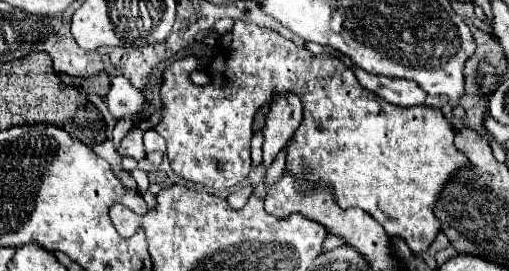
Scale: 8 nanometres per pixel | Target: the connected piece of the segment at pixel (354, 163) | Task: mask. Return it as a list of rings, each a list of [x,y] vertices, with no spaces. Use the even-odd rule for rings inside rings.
[[[236,21],[236,23],[234,23],[234,27],[232,27],[232,31],[230,31],[230,33],[226,33],[226,35],[222,35],[222,37],[220,37],[220,39],[218,39],[218,45],[216,45],[216,49],[218,49],[218,55],[220,55],[220,61],[222,61],[222,63],[212,63],[212,65],[210,65],[210,67],[208,67],[208,69],[204,69],[204,67],[202,67],[202,65],[200,65],[200,61],[198,61],[198,59],[196,59],[196,57],[192,57],[192,55],[188,55],[188,57],[184,57],[184,59],[180,59],[180,61],[174,61],[174,63],[172,63],[172,65],[170,65],[170,67],[168,67],[168,69],[166,69],[166,71],[164,71],[164,81],[162,81],[162,87],[160,87],[160,97],[162,97],[162,119],[160,119],[160,121],[158,121],[158,123],[156,123],[156,125],[152,125],[152,129],[154,129],[154,131],[158,131],[158,133],[160,133],[160,135],[162,135],[162,137],[164,137],[164,139],[166,139],[166,143],[168,143],[168,159],[170,159],[170,167],[172,167],[172,169],[174,169],[174,173],[176,173],[176,175],[178,175],[178,177],[182,177],[182,179],[186,179],[186,181],[192,181],[192,183],[198,183],[198,185],[206,185],[206,187],[208,187],[208,189],[210,189],[210,191],[228,191],[228,189],[232,189],[232,187],[236,187],[236,185],[238,185],[238,183],[240,183],[240,181],[244,181],[244,179],[246,179],[246,177],[247,177],[247,175],[248,175],[248,174],[249,174],[249,172],[250,172],[250,170],[251,170],[251,168],[252,168],[252,159],[251,159],[251,139],[252,139],[252,136],[253,136],[253,133],[254,133],[254,131],[253,131],[253,121],[254,121],[254,115],[256,115],[256,111],[258,111],[258,109],[260,109],[260,107],[264,107],[264,105],[268,105],[268,103],[272,103],[272,101],[274,101],[274,99],[276,99],[276,95],[280,95],[280,93],[286,93],[286,91],[288,91],[288,93],[294,93],[294,95],[298,95],[298,97],[300,97],[300,101],[302,101],[302,105],[304,105],[304,121],[302,121],[302,127],[300,127],[300,129],[298,129],[298,131],[296,131],[296,135],[294,135],[294,139],[292,139],[292,143],[290,143],[290,145],[288,145],[288,153],[286,153],[286,169],[288,169],[288,171],[290,171],[290,173],[292,173],[292,177],[294,177],[294,179],[296,179],[296,189],[298,189],[298,191],[300,191],[300,193],[308,193],[308,185],[310,185],[310,183],[316,183],[316,185],[318,185],[318,187],[320,187],[320,189],[324,189],[324,187],[330,187],[330,189],[332,189],[332,197],[334,197],[334,201],[336,201],[336,205],[340,205],[340,207],[342,207],[342,209],[350,209],[350,207],[360,207],[360,209],[362,209],[362,211],[366,211],[366,213],[368,213],[368,215],[372,215],[372,217],[374,217],[374,219],[376,219],[376,221],[378,221],[378,223],[380,223],[380,225],[382,225],[382,227],[384,227],[384,229],[386,229],[386,233],[388,233],[388,235],[390,235],[390,237],[400,237],[400,239],[404,239],[404,241],[406,241],[406,245],[408,245],[408,247],[410,247],[410,251],[412,251],[412,253],[416,253],[416,255],[418,255],[418,253],[422,253],[422,251],[424,251],[424,249],[428,249],[428,247],[430,247],[430,243],[432,243],[432,241],[434,241],[434,237],[436,237],[436,233],[438,233],[438,231],[440,231],[440,221],[438,221],[438,219],[436,219],[436,217],[434,217],[434,213],[432,213],[432,209],[434,209],[434,203],[436,203],[436,197],[438,197],[438,193],[440,193],[440,191],[442,191],[442,187],[444,187],[444,183],[446,183],[446,181],[448,181],[448,179],[450,179],[450,177],[452,177],[452,175],[454,175],[454,171],[458,171],[458,169],[460,169],[460,167],[462,167],[462,165],[466,165],[466,161],[468,161],[468,159],[466,159],[466,157],[464,157],[464,155],[462,155],[462,153],[460,153],[460,151],[458,151],[458,149],[456,149],[456,147],[454,147],[454,127],[452,127],[452,123],[450,123],[450,121],[448,121],[448,119],[446,119],[446,117],[444,117],[444,115],[442,115],[442,113],[440,113],[440,109],[434,109],[434,107],[426,107],[426,105],[422,105],[422,107],[398,107],[398,105],[390,105],[390,103],[388,103],[388,101],[382,101],[382,99],[380,99],[380,97],[378,97],[378,95],[374,95],[374,93],[368,93],[368,89],[362,89],[362,85],[360,85],[360,83],[358,83],[358,79],[356,79],[356,77],[354,77],[354,71],[352,71],[352,69],[348,69],[348,67],[346,67],[346,65],[344,65],[344,63],[340,63],[340,61],[338,61],[338,59],[334,59],[334,57],[324,57],[324,55],[314,55],[314,53],[310,53],[310,51],[308,51],[308,49],[306,49],[306,47],[300,47],[300,45],[296,45],[296,43],[294,43],[294,41],[290,41],[290,39],[286,39],[286,37],[282,37],[282,35],[280,35],[280,33],[278,33],[278,31],[272,31],[272,29],[264,29],[264,27],[258,27],[258,25],[254,25],[254,23],[244,23],[244,21]],[[202,69],[204,69],[204,71],[206,71],[206,73],[208,73],[208,75],[210,75],[210,77],[212,77],[212,81],[210,81],[210,83],[206,83],[206,85],[192,85],[192,83],[190,83],[190,77],[188,77],[188,75],[190,75],[190,73],[192,73],[192,71],[202,71]]]

